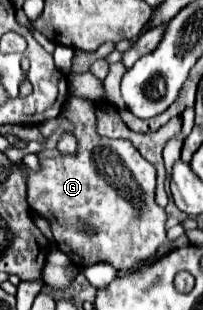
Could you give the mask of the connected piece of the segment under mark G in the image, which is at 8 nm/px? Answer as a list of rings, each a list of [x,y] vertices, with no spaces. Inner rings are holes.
[[[71,96],[63,104],[61,114],[75,124],[73,134],[79,140],[79,150],[69,156],[39,158],[39,170],[31,170],[23,164],[21,170],[27,176],[29,206],[49,218],[59,250],[71,256],[77,266],[111,262],[117,270],[125,270],[133,262],[155,254],[159,246],[167,244],[167,214],[153,200],[153,164],[149,164],[129,140],[113,140],[97,134],[95,104],[91,100]],[[77,220],[89,222],[95,234],[81,234]]]

